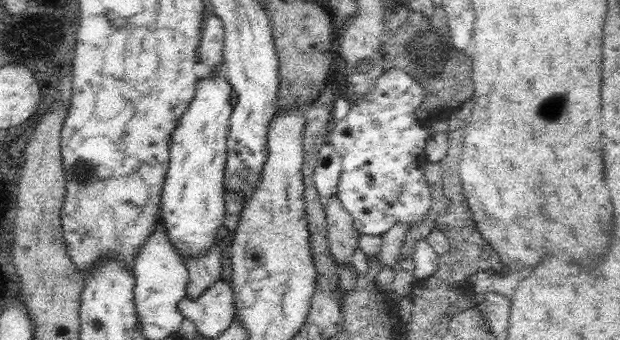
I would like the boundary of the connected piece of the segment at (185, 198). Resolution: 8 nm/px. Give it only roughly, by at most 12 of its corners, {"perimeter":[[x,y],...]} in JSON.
{"perimeter":[[200,73],[169,144],[159,219],[184,261],[224,224],[233,109]]}

